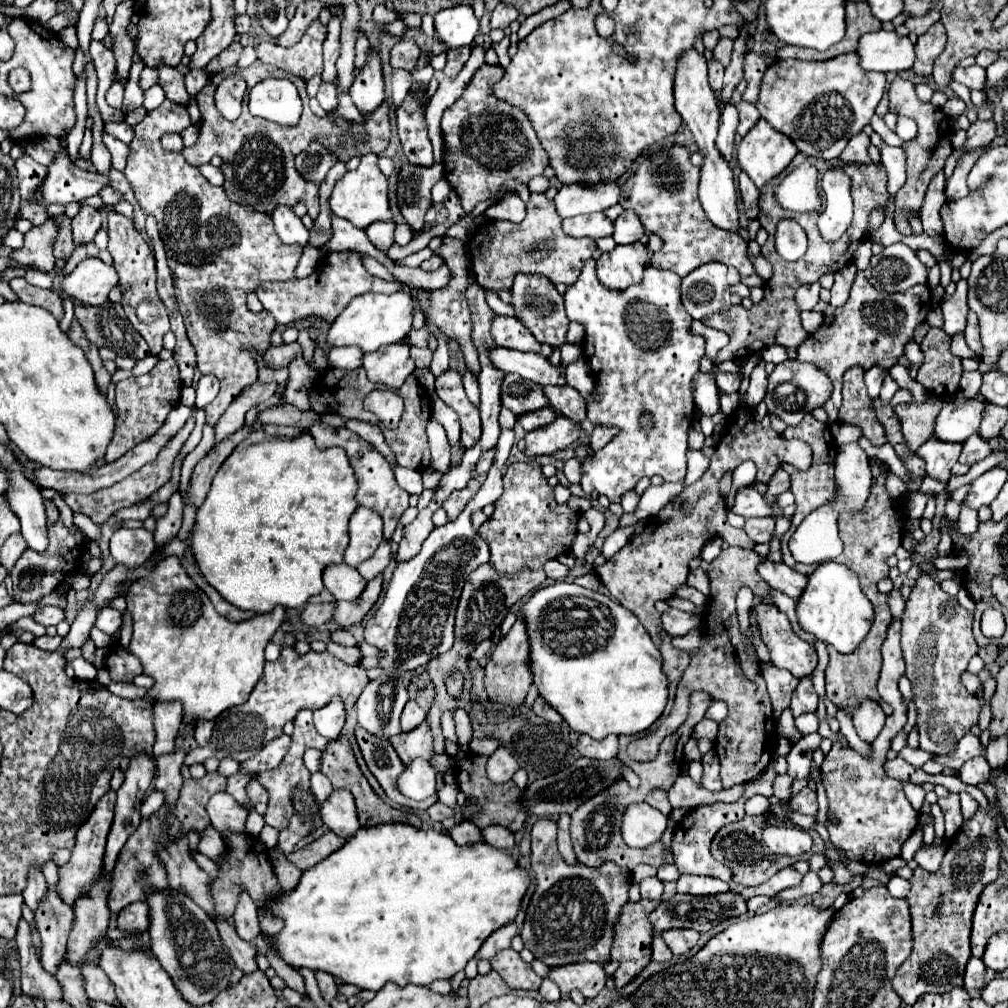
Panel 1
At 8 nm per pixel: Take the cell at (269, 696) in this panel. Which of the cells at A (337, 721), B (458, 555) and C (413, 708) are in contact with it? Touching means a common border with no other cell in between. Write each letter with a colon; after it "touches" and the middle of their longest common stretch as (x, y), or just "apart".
A: touches (331, 701)
B: touches (360, 693)
C: apart

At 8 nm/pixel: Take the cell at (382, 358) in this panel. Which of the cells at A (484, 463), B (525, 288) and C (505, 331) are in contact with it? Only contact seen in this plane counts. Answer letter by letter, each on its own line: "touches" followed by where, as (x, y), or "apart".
A: apart
B: apart
C: apart

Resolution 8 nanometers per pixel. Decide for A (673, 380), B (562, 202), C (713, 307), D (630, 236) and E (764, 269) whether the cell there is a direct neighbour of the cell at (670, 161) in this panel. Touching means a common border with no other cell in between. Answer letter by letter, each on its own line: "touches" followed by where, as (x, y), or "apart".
A: touches (666, 269)
B: touches (619, 194)
C: touches (705, 263)
D: touches (639, 218)
E: touches (756, 271)

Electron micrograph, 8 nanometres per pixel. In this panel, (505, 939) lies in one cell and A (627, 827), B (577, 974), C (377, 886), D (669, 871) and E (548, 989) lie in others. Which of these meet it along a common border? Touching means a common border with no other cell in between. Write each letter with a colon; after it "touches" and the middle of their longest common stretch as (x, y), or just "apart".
A: apart
B: apart
C: touches (492, 933)
D: apart
E: apart

